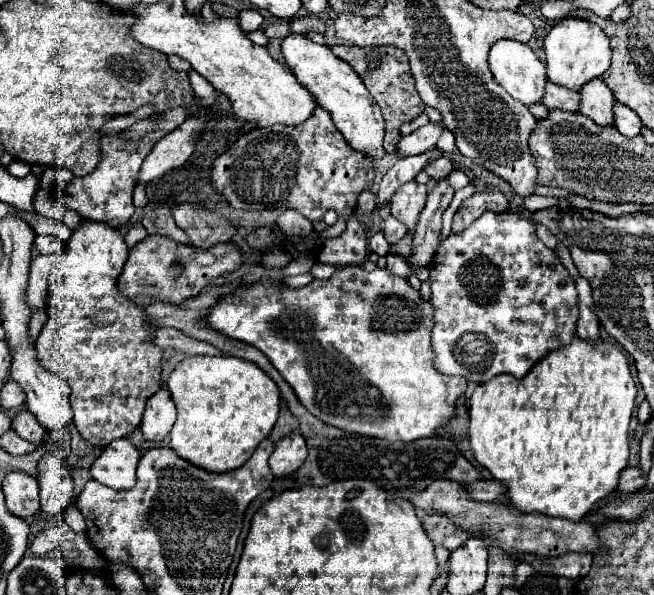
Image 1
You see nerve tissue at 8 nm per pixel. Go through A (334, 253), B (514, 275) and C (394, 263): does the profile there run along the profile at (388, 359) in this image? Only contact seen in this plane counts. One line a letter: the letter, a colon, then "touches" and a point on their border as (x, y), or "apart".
A: touches (349, 265)
B: touches (432, 350)
C: touches (394, 275)

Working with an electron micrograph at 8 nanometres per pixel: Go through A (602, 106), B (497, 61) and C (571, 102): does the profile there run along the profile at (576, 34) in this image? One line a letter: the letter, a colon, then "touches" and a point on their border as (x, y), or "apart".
A: touches (588, 82)
B: touches (545, 72)
C: touches (562, 87)

